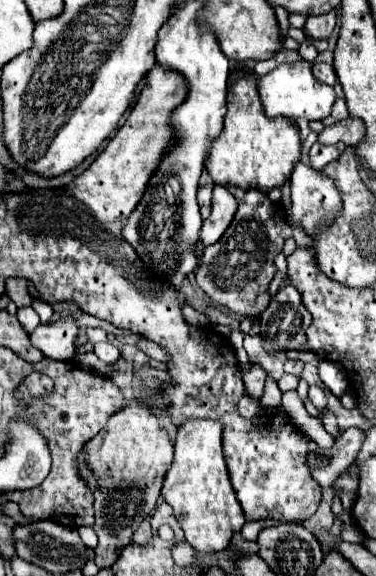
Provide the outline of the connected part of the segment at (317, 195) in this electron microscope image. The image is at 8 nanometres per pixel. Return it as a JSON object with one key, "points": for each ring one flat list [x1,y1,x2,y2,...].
{"points":[[302,162,294,166,292,178,292,218,308,234,316,230,318,224,326,224,340,210,340,192,320,170,314,170]]}

